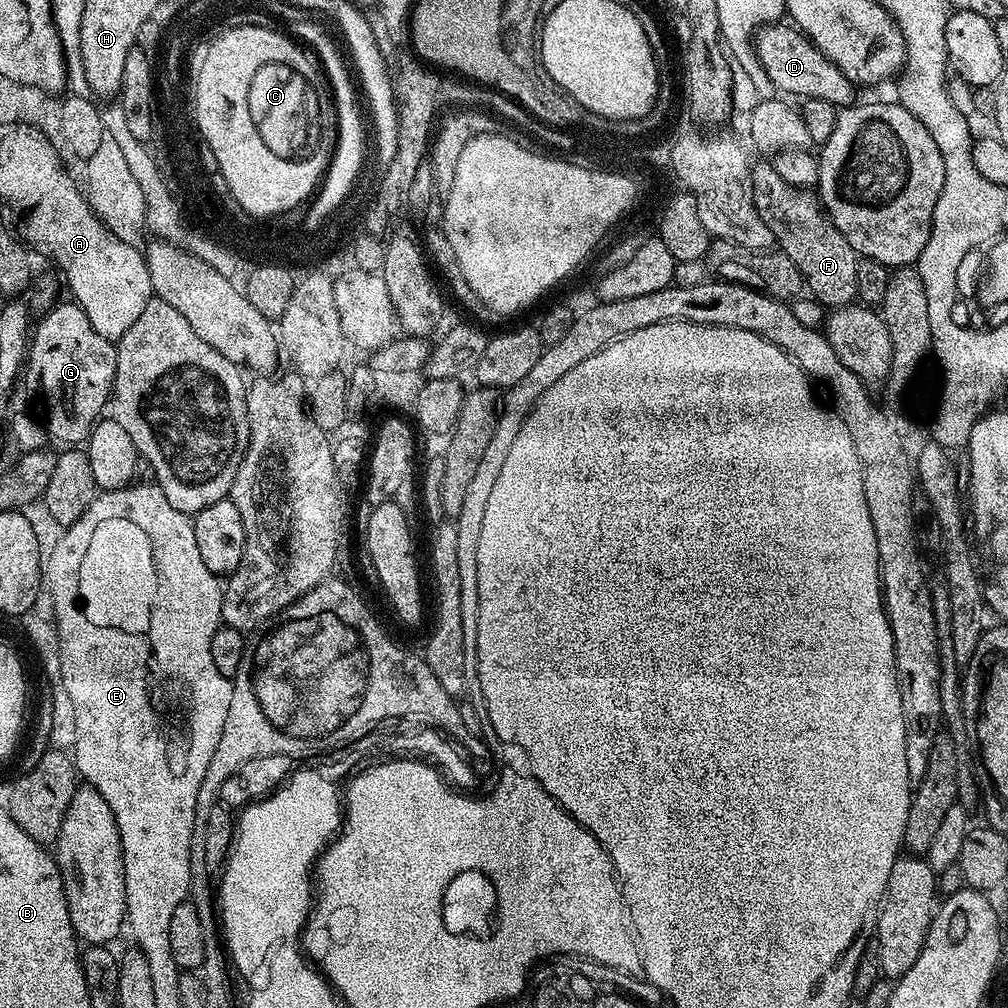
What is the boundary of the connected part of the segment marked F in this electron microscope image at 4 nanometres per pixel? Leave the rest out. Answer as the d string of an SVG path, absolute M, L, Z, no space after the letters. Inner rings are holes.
M751 165L752 197L754 206L762 222L770 226L779 251L784 252L800 268L804 275L807 291L813 292L829 309L843 308L857 299L856 279L860 272L856 269L856 251L846 242L846 238L834 226L834 222L824 211L817 193L807 187L791 185L778 174L773 165Z

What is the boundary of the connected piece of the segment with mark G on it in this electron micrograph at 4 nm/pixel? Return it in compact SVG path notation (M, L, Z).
M75 302L68 304L57 303L49 307L48 312L35 325L30 336L30 347L26 361L26 378L34 387L40 388L44 395L44 418L49 437L54 441L61 440L64 446L80 446L87 441L93 428L105 415L110 404L112 386L116 382L116 344L111 340L102 338L94 326L90 326L90 318L80 309Z

